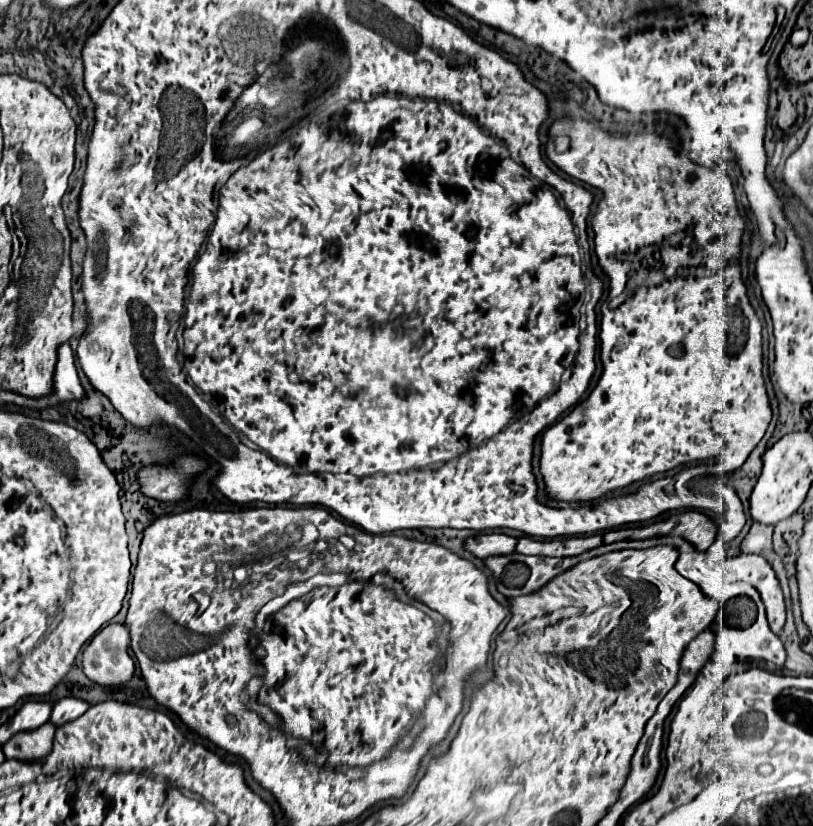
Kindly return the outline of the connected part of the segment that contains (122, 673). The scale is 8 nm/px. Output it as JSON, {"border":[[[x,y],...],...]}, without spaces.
{"border":[[[120,623],[100,629],[82,653],[84,675],[98,685],[120,685],[132,679],[134,659],[130,655],[130,633]]]}

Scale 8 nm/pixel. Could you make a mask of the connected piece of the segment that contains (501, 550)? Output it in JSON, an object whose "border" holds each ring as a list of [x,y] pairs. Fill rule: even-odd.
{"border":[[[478,533],[476,537],[468,537],[464,541],[464,547],[472,555],[484,559],[484,557],[490,557],[490,555],[514,553],[516,539],[510,537],[510,535],[504,535],[504,533]]]}

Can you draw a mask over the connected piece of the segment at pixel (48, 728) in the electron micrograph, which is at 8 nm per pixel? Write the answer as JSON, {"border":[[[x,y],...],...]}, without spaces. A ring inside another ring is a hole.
{"border":[[[52,723],[40,725],[40,729],[32,729],[32,733],[16,733],[12,741],[4,743],[4,753],[8,759],[24,759],[24,761],[36,761],[48,755],[52,749],[56,727]]]}

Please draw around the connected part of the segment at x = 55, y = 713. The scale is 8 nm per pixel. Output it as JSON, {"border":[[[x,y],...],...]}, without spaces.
{"border":[[[64,697],[64,699],[56,701],[56,705],[54,705],[54,709],[52,709],[50,721],[52,721],[54,725],[64,725],[64,723],[68,723],[68,721],[78,719],[82,713],[86,713],[88,707],[90,707],[90,705],[88,705],[86,701],[82,701],[82,699]]]}

